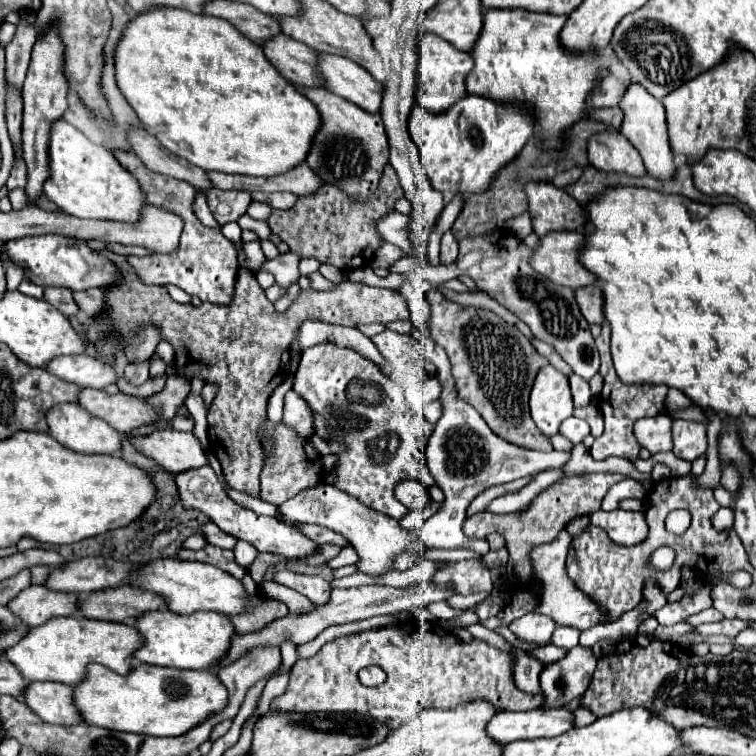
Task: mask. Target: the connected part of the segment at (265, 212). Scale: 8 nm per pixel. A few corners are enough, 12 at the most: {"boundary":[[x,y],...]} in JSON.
{"boundary":[[250,203],[252,219],[268,219],[274,209],[266,203]]}

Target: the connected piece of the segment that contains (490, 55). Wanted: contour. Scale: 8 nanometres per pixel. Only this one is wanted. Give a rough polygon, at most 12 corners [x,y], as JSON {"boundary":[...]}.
{"boundary":[[488,9],[466,91],[532,105],[544,147],[616,57],[566,53],[566,15]]}

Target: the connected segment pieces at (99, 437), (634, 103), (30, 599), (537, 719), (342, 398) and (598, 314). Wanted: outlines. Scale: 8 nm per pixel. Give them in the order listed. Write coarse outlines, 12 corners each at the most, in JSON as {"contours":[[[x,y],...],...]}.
{"contours":[[[78,403],[46,413],[50,435],[70,451],[110,453],[122,435]],[[642,85],[626,87],[620,131],[648,173],[674,175],[664,105]],[[30,585],[8,609],[28,627],[76,615],[76,593]],[[560,709],[498,711],[486,725],[496,743],[556,737],[572,729]],[[334,341],[302,353],[294,391],[344,447],[334,485],[402,519],[396,483],[434,485],[432,429],[402,389]],[[586,285],[574,291],[588,323],[604,323],[602,289]]]}

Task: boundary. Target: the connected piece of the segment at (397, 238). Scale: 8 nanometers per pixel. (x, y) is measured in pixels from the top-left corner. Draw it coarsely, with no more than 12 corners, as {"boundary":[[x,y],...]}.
{"boundary":[[394,211],[378,221],[378,233],[410,255],[406,221],[410,215]]}

